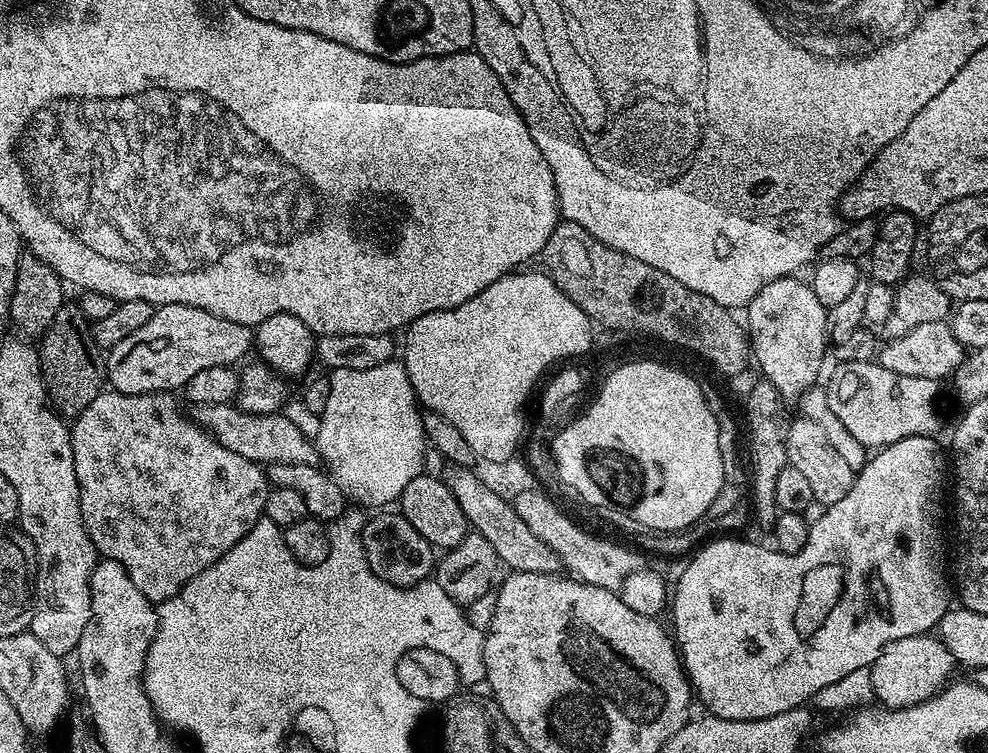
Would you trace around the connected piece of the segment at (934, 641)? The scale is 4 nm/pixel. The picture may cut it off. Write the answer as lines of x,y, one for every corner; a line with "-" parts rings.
930,634
900,638
888,643
880,652
871,667
871,684
874,686
875,699
884,704
887,709
908,708
935,696
951,679
951,672
956,668
956,661
945,644

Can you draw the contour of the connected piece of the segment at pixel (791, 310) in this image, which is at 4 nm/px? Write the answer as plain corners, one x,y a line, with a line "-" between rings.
795,275
783,276
758,290
754,298
746,305
748,320
746,331
750,341
750,352
754,364
761,368
763,379
769,380
778,390
778,394
788,402
795,401
808,388
817,383
820,376
820,359
824,356
824,347
829,347
828,309
818,302
811,283
804,284

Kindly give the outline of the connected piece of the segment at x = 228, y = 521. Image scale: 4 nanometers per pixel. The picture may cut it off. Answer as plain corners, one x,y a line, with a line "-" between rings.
103,390
97,394
90,406
86,406
70,424
74,470
80,487
80,509
82,510
82,522
86,526
86,534
92,540
97,553
103,559
113,560
122,565
126,574
130,574
130,582
134,582
134,586
138,586
138,590
142,590
145,598
151,600
156,606
163,600
174,598
174,594
178,594
182,586
186,586
186,582
190,582
199,572
206,570
214,562
218,562
218,558
222,558
226,550
233,548
260,521
264,515
264,503
270,487
265,469
261,465
242,458
242,454
230,454
230,450
226,450
226,446
219,444
199,423
191,424
180,413
176,398
175,395
162,392
131,396
121,392

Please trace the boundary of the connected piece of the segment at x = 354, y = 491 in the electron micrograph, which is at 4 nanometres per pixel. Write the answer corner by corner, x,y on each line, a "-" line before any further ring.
393,358
390,362
382,362
382,366
373,366
370,370
334,368
327,373
327,378
330,382
330,395
326,410
318,418
317,424
320,425
316,428
316,436
314,432
314,443
321,461
349,501
360,506
369,504
372,510
395,505
402,490
406,490
406,485
414,482
414,478
425,471
424,451
429,451
430,448
428,437
424,434
422,408
403,363

